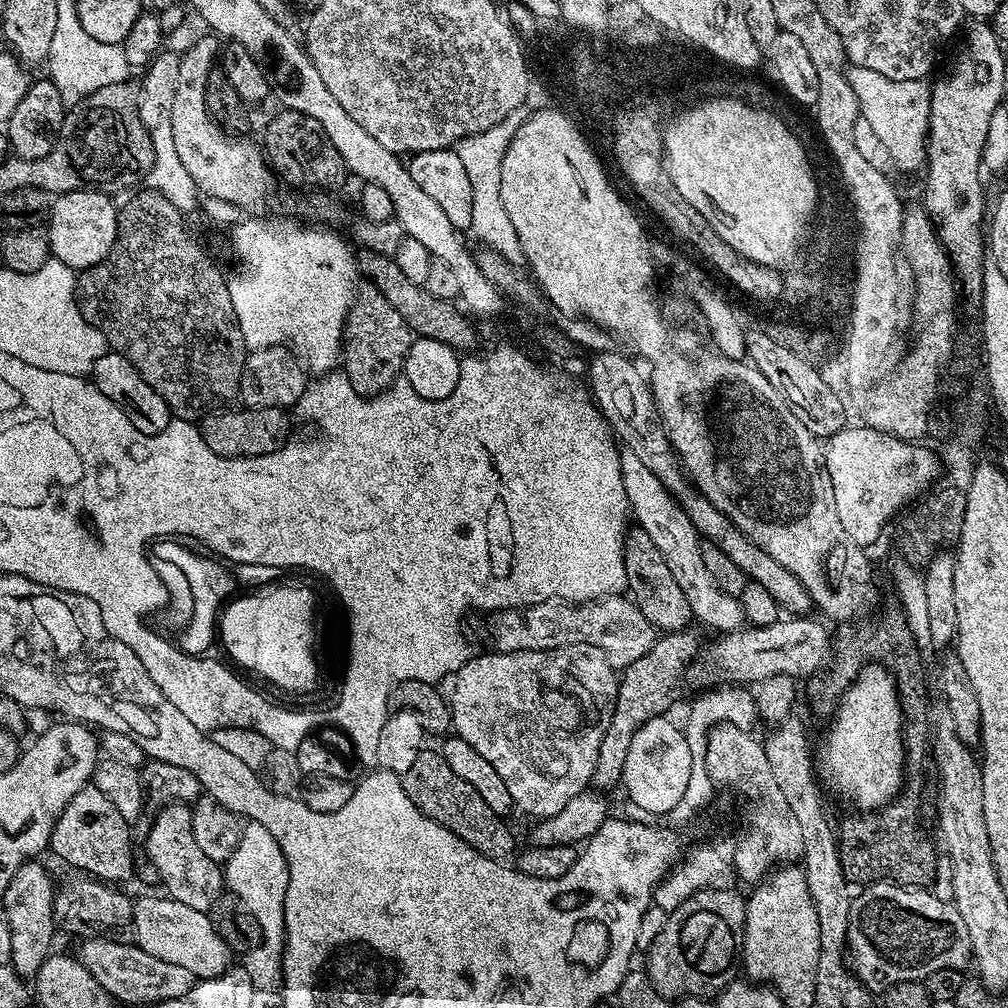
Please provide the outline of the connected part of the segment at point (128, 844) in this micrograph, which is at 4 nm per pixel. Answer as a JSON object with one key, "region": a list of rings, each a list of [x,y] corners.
{"region":[[[91,786],[78,790],[74,798],[62,810],[52,831],[50,852],[60,860],[65,860],[77,873],[87,874],[100,882],[123,882],[133,879],[132,850],[134,841],[130,826],[114,810],[110,798],[102,790]]]}

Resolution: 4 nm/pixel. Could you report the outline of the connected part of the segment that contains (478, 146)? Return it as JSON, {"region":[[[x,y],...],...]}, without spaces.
{"region":[[[513,114],[498,122],[498,126],[490,126],[490,130],[482,134],[462,138],[454,146],[454,151],[462,158],[462,166],[466,166],[466,174],[474,190],[471,235],[476,235],[487,251],[502,254],[502,258],[513,262],[519,261],[522,253],[518,230],[514,230],[514,222],[510,222],[510,214],[506,214],[506,206],[502,206],[502,162],[514,134],[520,129],[521,121],[519,115]]]}

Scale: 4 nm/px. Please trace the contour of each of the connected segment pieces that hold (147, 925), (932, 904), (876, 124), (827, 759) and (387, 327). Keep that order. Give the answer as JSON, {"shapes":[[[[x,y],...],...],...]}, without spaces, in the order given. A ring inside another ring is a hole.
{"shapes":[[[[145,894],[135,901],[130,932],[136,935],[136,947],[146,950],[146,954],[154,954],[154,958],[162,958],[162,962],[183,966],[190,970],[194,978],[200,980],[209,980],[227,972],[230,967],[230,944],[212,924],[209,913],[190,910],[190,906],[182,906],[182,902],[164,894],[159,895]]],[[[873,882],[859,891],[852,896],[846,952],[852,971],[865,988],[883,990],[898,982],[920,980],[934,970],[964,970],[967,964],[969,967],[973,959],[970,934],[966,934],[966,922],[962,922],[962,914],[958,914],[955,903],[940,901],[932,891],[924,888],[891,882]]],[[[855,66],[847,69],[850,90],[858,98],[860,115],[870,122],[890,153],[893,165],[904,172],[916,172],[925,167],[928,147],[928,115],[932,101],[932,89],[927,79],[887,80],[876,70]]],[[[880,662],[865,663],[856,680],[836,705],[830,723],[832,729],[825,734],[824,745],[817,747],[814,752],[814,772],[823,787],[828,787],[838,799],[853,804],[856,810],[875,810],[896,799],[905,787],[906,729],[900,695],[896,693],[896,678],[891,671]]],[[[371,282],[362,284],[355,289],[344,320],[342,370],[363,396],[375,397],[377,392],[392,387],[403,373],[404,359],[408,357],[414,333],[406,326],[402,314],[390,306],[390,302]]]]}

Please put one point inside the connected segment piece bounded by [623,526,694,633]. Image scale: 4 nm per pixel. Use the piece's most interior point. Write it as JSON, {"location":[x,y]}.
{"location":[651,585]}

